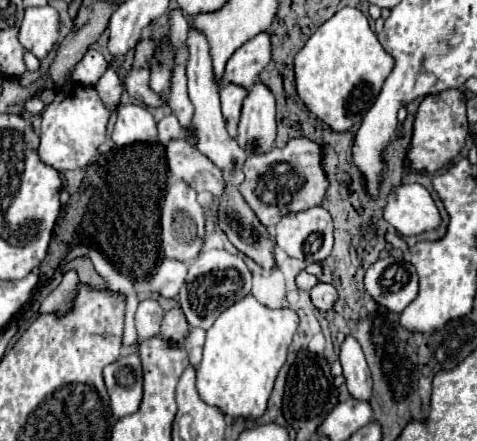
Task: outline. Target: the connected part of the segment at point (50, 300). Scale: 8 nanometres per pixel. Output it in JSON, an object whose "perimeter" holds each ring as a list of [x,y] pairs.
{"perimeter":[[[67,271],[63,275],[63,281],[59,283],[59,287],[55,291],[51,291],[43,303],[41,303],[41,313],[49,313],[49,311],[61,311],[61,309],[67,309],[73,295],[75,295],[75,289],[77,289],[77,283],[79,283],[79,277],[77,277],[77,271]]]}

